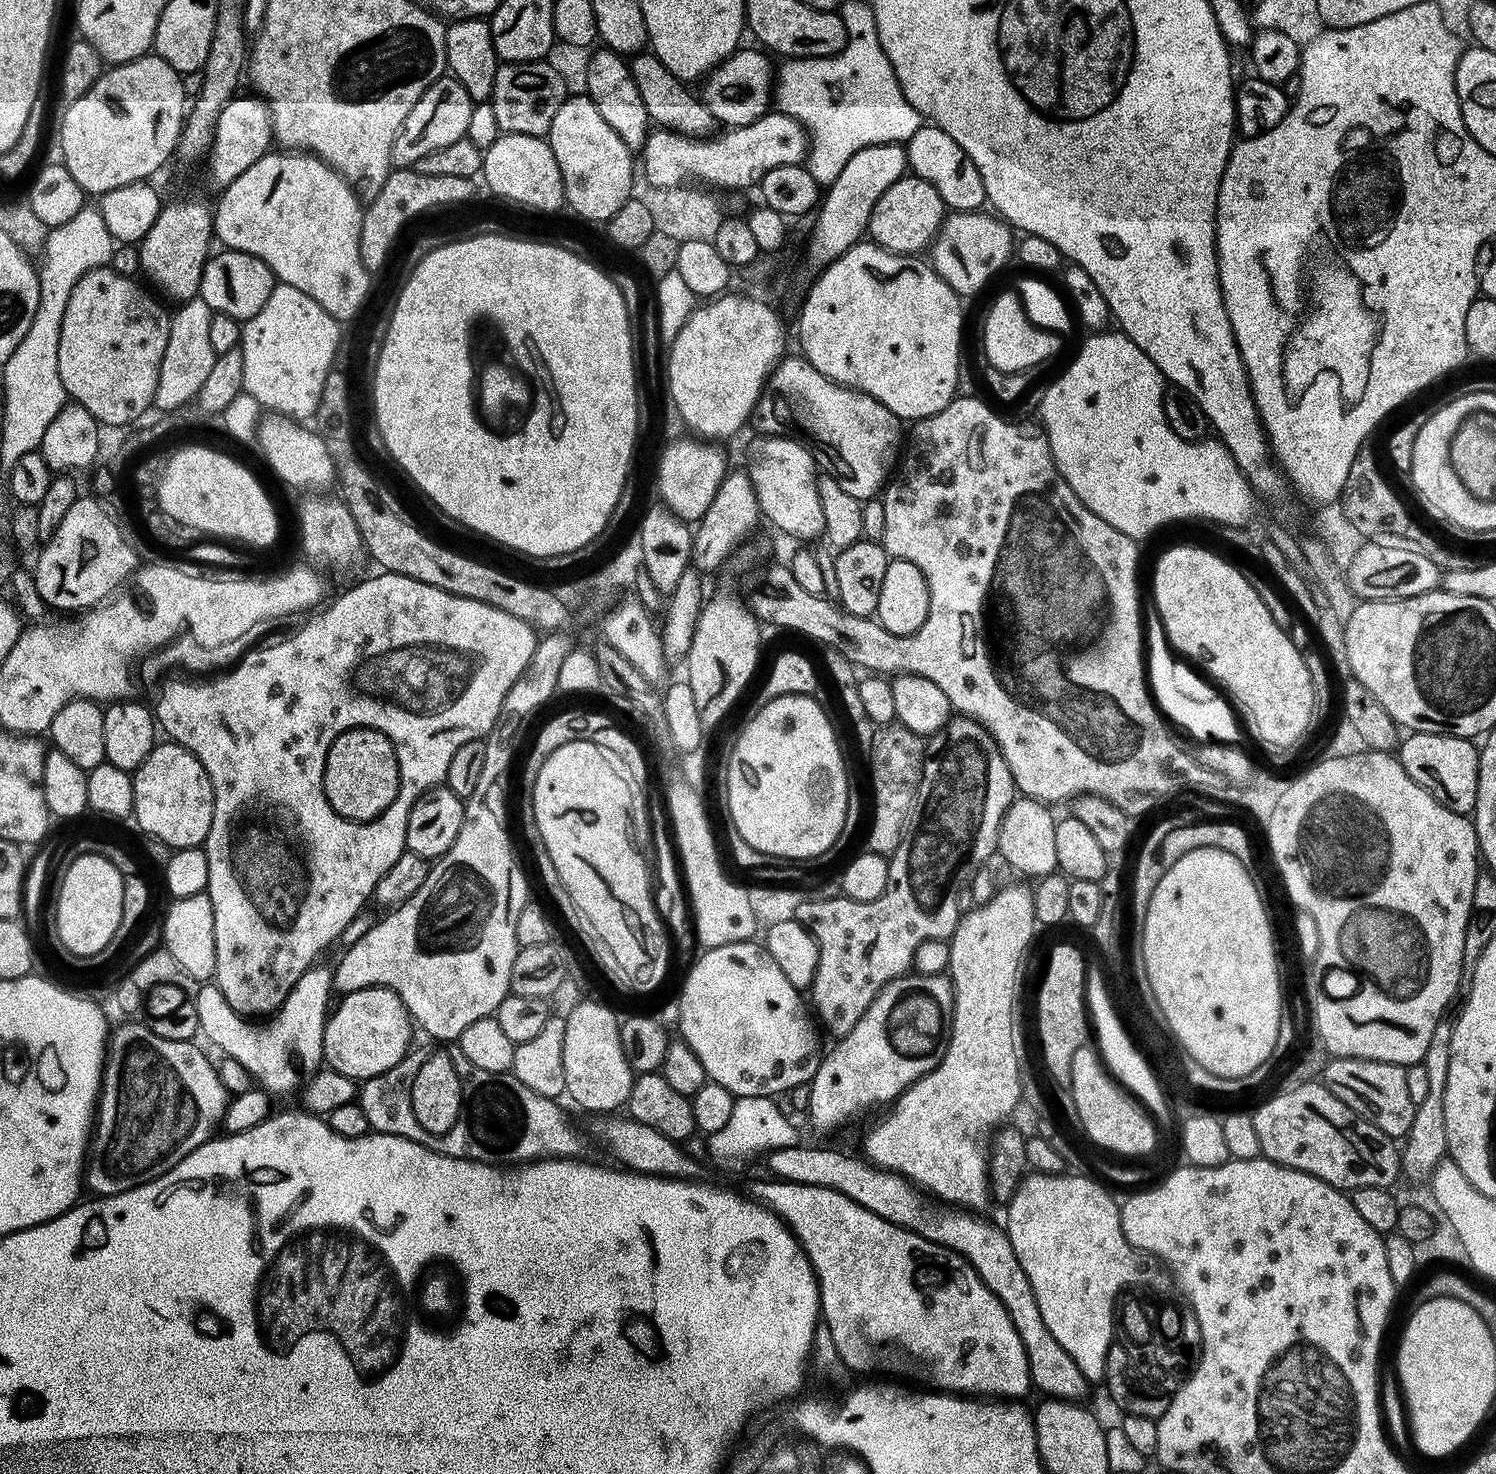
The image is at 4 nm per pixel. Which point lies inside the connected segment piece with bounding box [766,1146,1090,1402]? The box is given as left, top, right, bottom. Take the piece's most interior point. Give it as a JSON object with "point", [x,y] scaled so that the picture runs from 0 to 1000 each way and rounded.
{"point":[659,847]}

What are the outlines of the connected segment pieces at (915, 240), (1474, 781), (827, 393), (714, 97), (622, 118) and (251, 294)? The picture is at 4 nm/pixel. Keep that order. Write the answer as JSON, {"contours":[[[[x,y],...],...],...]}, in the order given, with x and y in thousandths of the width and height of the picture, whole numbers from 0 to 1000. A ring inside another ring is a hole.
{"contours":[[[[606,118],[598,123],[590,134],[587,134],[584,145],[582,145],[580,159],[582,165],[588,166],[593,171],[602,171],[604,174],[615,172],[625,163],[632,146],[632,142],[627,129],[624,129],[622,123],[616,123],[616,121]]],[[[941,497],[935,503],[934,515],[937,522],[945,528],[956,541],[964,544],[967,550],[983,554],[988,544],[988,525],[989,524],[989,507],[982,500],[955,497]]],[[[528,242],[522,244],[515,253],[502,282],[502,290],[503,290],[506,292],[505,294],[508,296],[521,296],[528,294],[543,299],[545,301],[545,304],[543,303],[543,305],[543,311],[553,322],[559,324],[566,335],[574,338],[576,341],[585,339],[592,330],[602,308],[603,288],[601,283],[578,266],[566,263],[564,261],[552,256],[536,242],[533,243]]],[[[495,31],[489,37],[479,43],[470,55],[471,71],[475,75],[475,77],[477,77],[479,83],[487,87],[495,87],[507,83],[507,80],[513,78],[515,71],[517,70],[517,43],[516,46],[513,35],[505,33]]],[[[407,34],[402,35],[396,35],[396,39],[393,41],[393,47],[390,49],[390,57],[392,64],[400,72],[400,77],[418,96],[418,99],[423,102],[430,101],[433,96],[434,82],[432,77],[432,72],[426,64],[426,58],[424,58],[424,53],[420,41],[416,37]],[[398,35],[398,36],[398,36]]],[[[155,169],[147,170],[138,177],[132,195],[133,203],[138,205],[142,212],[154,213],[161,218],[172,213],[178,203],[182,198],[184,189],[176,176],[172,174]]]]}

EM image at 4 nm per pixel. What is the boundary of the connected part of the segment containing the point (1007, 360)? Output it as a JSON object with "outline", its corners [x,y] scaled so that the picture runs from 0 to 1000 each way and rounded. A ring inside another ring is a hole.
{"outline":[[[678,197],[671,198],[660,209],[660,215],[658,217],[658,242],[662,249],[670,252],[682,252],[686,250],[695,250],[709,236],[709,229],[705,225],[695,223],[693,218],[689,218],[684,209],[684,206]]]}

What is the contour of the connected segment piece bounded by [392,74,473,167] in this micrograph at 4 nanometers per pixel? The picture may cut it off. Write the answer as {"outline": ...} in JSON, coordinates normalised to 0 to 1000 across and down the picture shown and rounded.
{"outline":[[[297,50],[290,55],[277,70],[277,74],[274,75],[271,83],[269,83],[262,102],[263,112],[275,113],[285,104],[309,94],[313,90],[316,71],[313,62],[304,52]]]}

